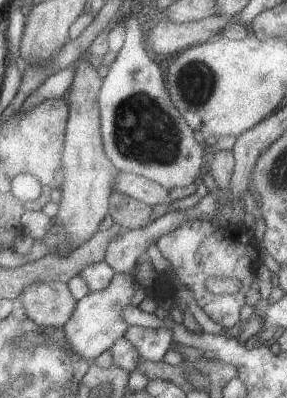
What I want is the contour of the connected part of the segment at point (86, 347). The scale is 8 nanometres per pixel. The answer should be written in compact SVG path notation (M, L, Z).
M115 272L108 286L99 291L90 291L76 302L71 317L63 325L65 341L73 353L93 363L98 355L111 350L112 345L124 337L129 326L123 319L123 307L131 305L131 297L135 295L137 283L134 274Z

